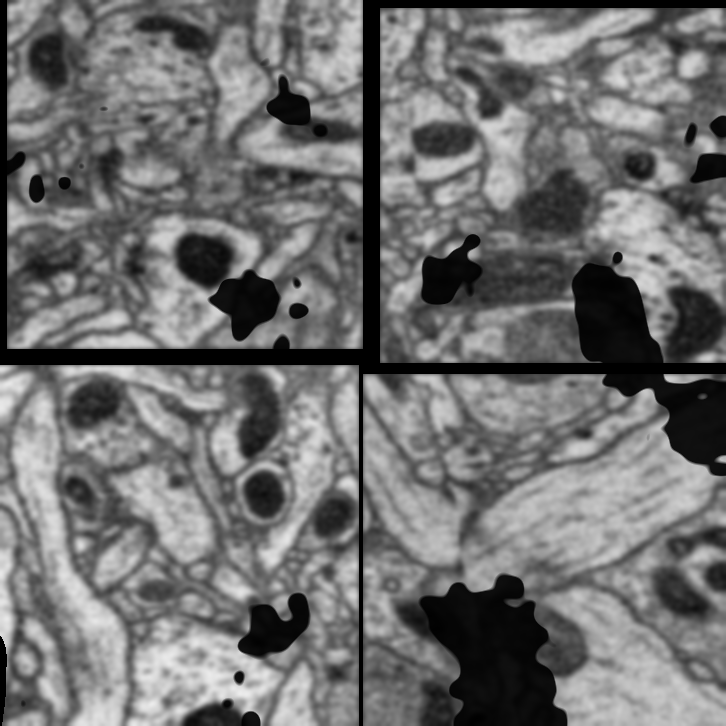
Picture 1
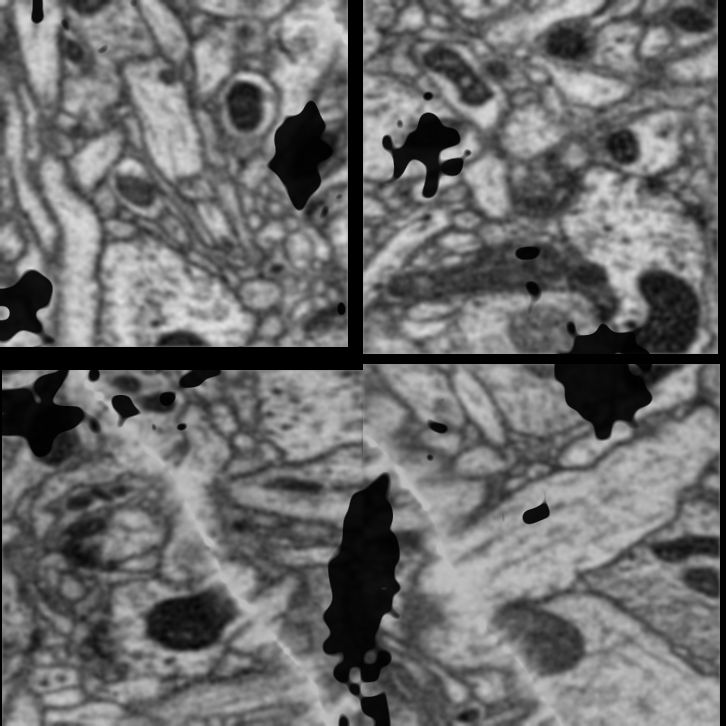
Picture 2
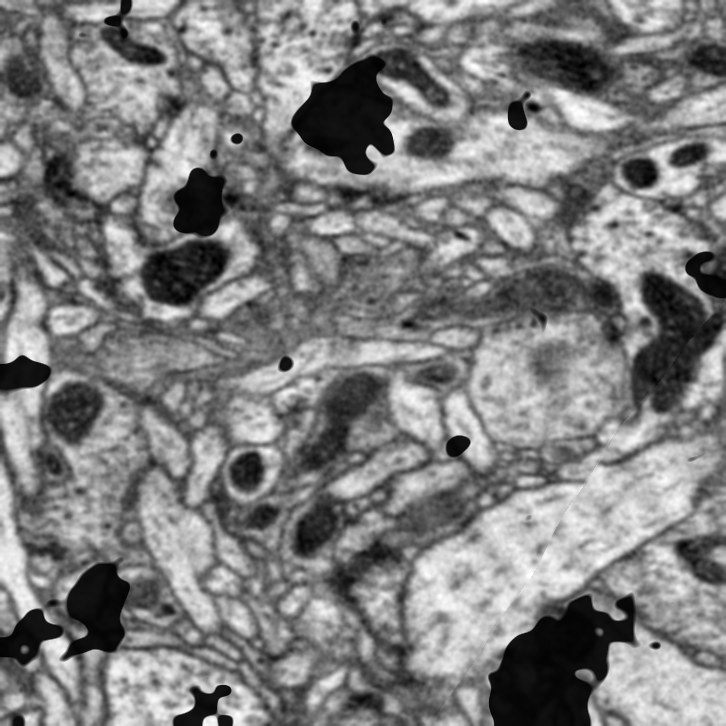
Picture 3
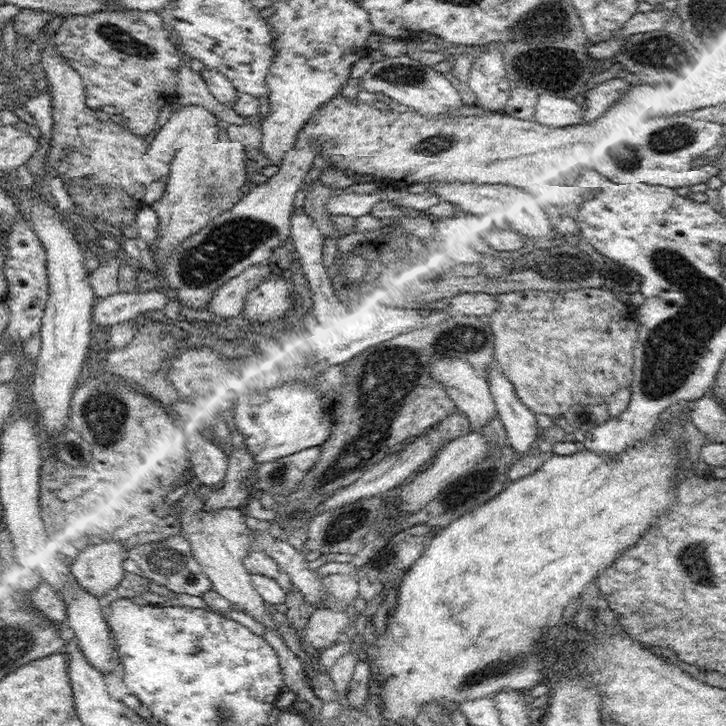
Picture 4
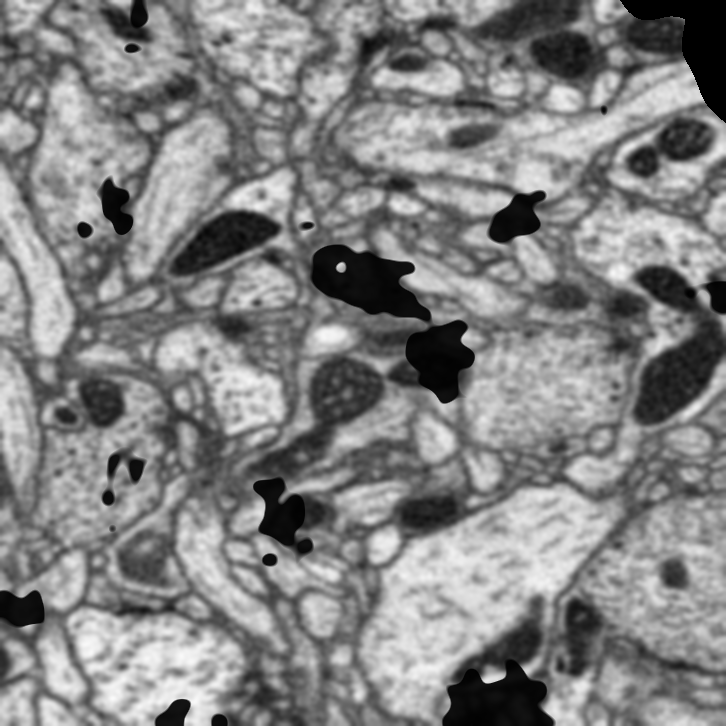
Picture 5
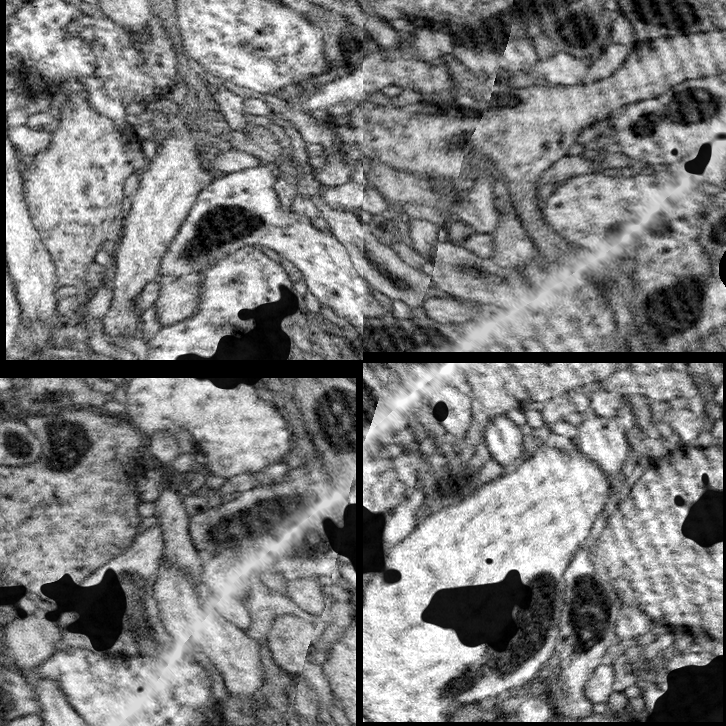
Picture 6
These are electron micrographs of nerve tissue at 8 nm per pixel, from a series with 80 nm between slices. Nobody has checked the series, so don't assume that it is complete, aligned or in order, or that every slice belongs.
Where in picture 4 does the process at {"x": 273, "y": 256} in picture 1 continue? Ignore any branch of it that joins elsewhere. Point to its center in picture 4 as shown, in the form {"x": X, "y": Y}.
{"x": 230, "y": 300}

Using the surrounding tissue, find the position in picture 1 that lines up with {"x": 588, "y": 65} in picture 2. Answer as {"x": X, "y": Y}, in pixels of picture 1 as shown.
{"x": 609, "y": 85}

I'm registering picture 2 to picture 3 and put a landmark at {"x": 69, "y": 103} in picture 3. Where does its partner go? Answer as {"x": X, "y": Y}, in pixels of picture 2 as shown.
{"x": 90, "y": 468}

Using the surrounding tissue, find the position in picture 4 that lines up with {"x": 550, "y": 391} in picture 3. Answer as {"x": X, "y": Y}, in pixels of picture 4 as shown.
{"x": 570, "y": 355}

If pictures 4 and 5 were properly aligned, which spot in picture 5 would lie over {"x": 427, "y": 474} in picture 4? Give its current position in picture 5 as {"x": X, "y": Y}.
{"x": 381, "y": 488}

